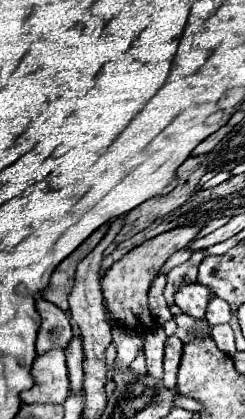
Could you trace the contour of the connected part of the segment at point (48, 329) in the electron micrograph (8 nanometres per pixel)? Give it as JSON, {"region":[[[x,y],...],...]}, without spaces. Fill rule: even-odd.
{"region":[[[44,299],[36,301],[36,309],[42,317],[42,325],[38,331],[38,341],[36,341],[38,355],[44,355],[46,351],[56,347],[66,349],[66,345],[72,339],[72,327],[70,327],[68,315]]]}

